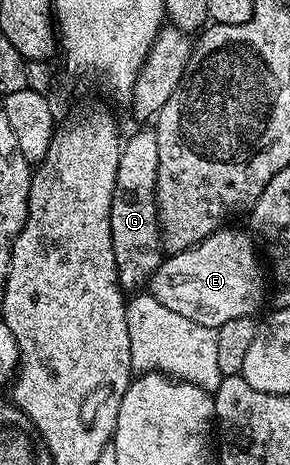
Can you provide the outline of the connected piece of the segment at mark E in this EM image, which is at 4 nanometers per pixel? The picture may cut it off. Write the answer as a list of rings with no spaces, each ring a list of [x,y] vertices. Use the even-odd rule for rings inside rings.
[[[228,228],[217,229],[193,249],[165,256],[148,280],[147,292],[162,307],[170,307],[170,311],[178,311],[178,315],[186,315],[186,319],[214,330],[220,329],[222,323],[230,323],[230,319],[252,317],[255,309],[266,301],[266,269],[253,234]]]

